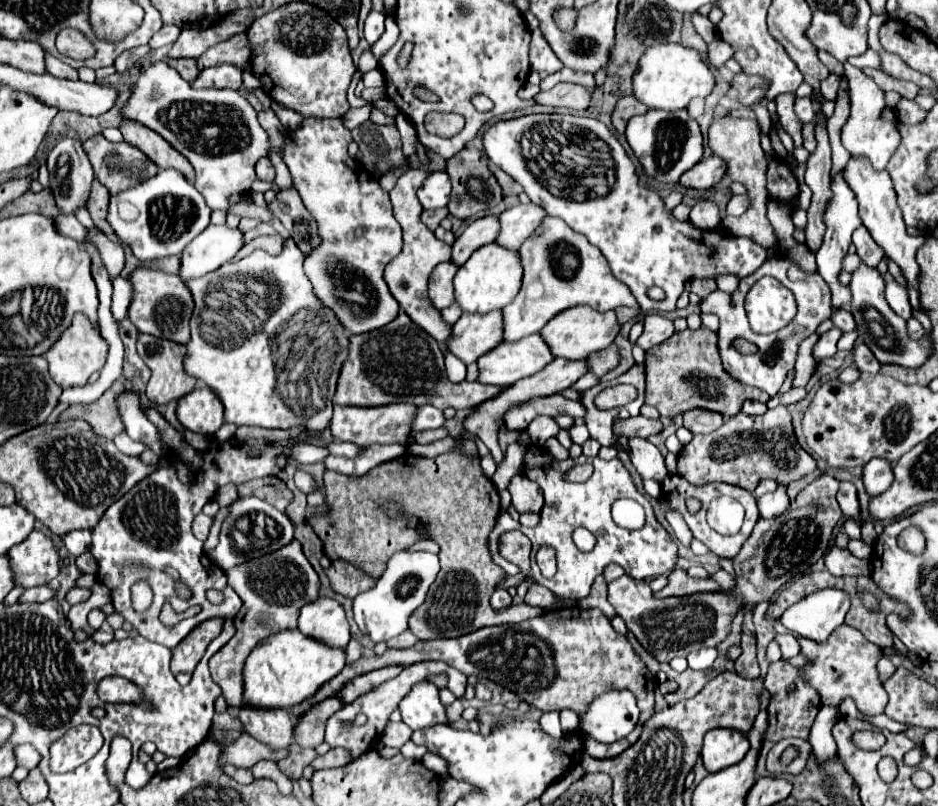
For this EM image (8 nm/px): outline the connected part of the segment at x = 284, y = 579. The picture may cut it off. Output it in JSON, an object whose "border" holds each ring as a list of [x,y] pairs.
{"border":[[[295,539],[291,541],[291,545],[285,545],[283,549],[271,555],[265,555],[259,561],[253,559],[239,567],[229,569],[227,579],[229,579],[229,585],[241,597],[243,607],[235,617],[237,631],[233,639],[209,659],[209,669],[211,669],[213,681],[223,689],[223,697],[227,699],[227,705],[239,707],[243,697],[241,669],[247,655],[253,651],[253,647],[259,641],[267,639],[271,633],[297,627],[299,609],[319,597],[319,577],[311,567],[311,563],[307,561],[301,543]]]}

